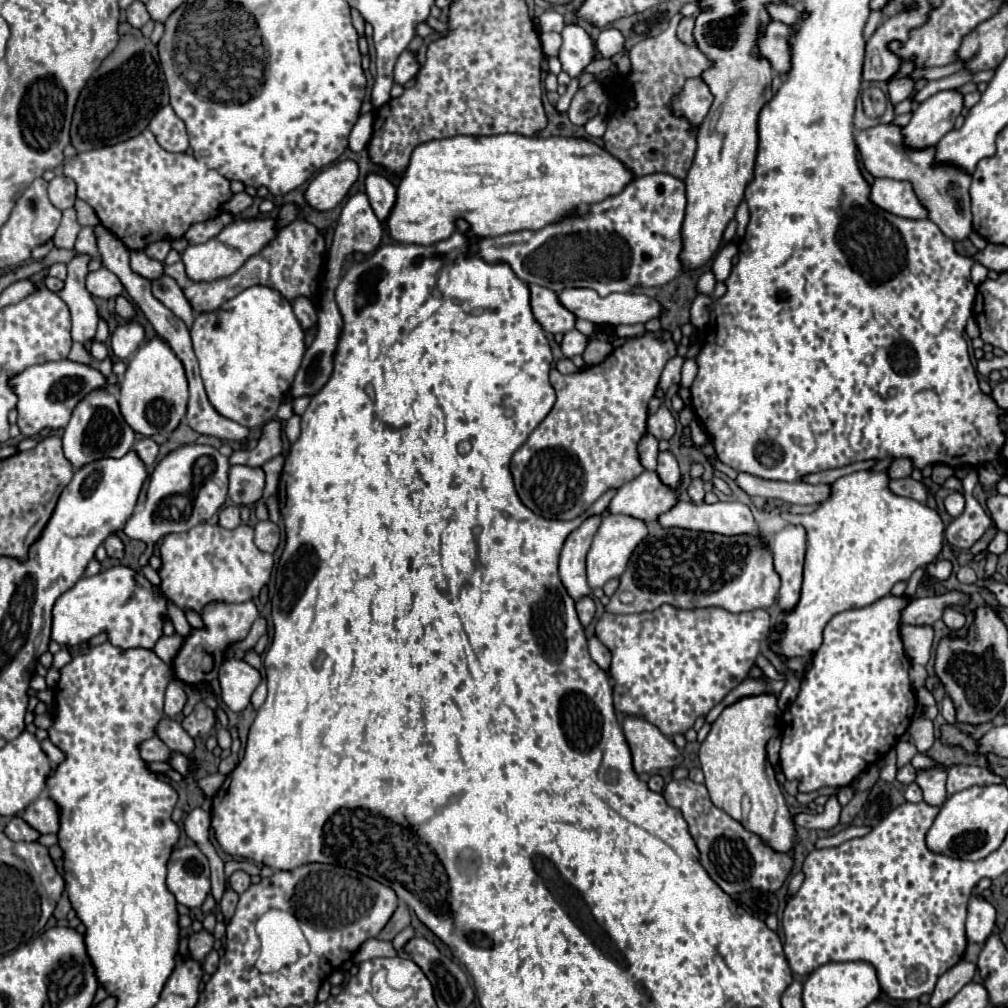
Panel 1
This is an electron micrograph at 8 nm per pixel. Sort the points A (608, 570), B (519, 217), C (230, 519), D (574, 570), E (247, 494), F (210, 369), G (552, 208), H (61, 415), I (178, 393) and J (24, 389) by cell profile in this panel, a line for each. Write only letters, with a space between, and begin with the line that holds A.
A
B G
C
D
E
F
H J
I

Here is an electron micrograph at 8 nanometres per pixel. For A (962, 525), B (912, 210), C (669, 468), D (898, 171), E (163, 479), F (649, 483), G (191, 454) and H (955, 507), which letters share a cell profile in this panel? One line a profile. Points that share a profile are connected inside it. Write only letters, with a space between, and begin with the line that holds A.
A
B
C
D
E G
F
H

